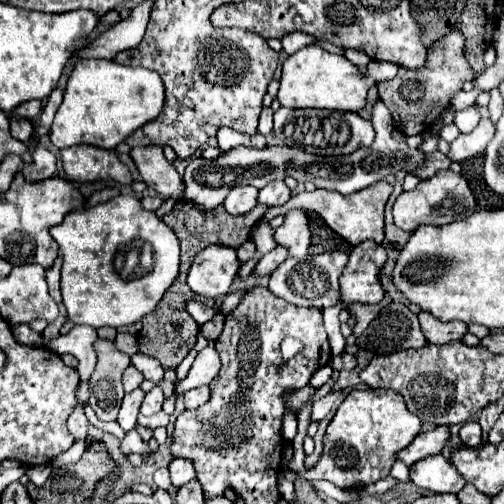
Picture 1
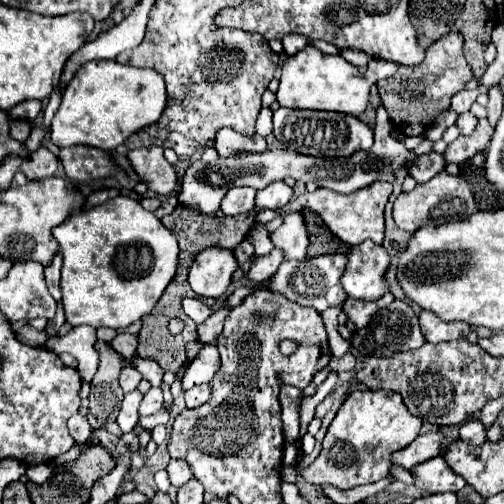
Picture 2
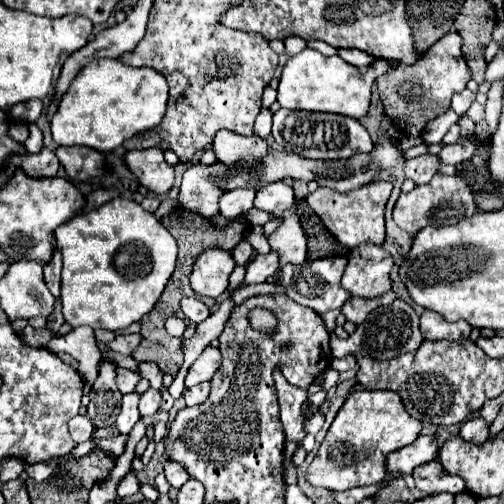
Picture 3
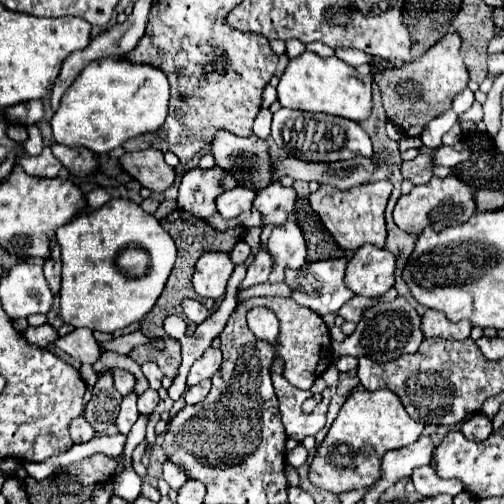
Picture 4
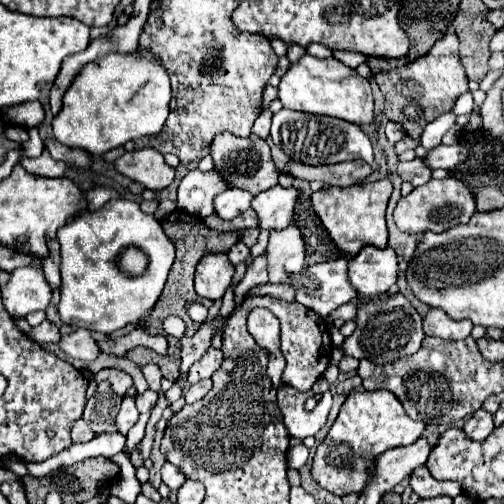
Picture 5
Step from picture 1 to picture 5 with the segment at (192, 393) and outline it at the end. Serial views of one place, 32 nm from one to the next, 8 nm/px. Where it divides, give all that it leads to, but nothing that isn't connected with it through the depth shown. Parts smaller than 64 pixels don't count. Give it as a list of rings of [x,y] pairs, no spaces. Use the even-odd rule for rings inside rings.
[[[210,378],[208,380],[200,380],[200,382],[196,382],[196,384],[192,384],[192,386],[188,386],[184,390],[184,398],[186,398],[188,404],[192,404],[192,402],[204,398],[210,388],[212,388],[212,380]]]

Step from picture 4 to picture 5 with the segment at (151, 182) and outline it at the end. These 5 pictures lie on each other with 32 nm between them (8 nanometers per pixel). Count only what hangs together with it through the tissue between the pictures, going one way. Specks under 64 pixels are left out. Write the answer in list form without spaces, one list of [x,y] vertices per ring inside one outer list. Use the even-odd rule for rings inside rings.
[[[152,148],[124,152],[124,156],[120,156],[116,160],[114,168],[122,176],[144,184],[146,188],[150,188],[154,192],[160,192],[166,186],[170,186],[170,182],[174,180],[174,174],[176,174],[176,170],[164,162],[162,154]]]

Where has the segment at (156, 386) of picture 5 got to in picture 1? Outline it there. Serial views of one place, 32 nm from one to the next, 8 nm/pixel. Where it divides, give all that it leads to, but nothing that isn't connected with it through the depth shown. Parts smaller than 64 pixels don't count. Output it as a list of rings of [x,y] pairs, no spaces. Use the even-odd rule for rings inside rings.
[[[134,354],[132,356],[132,366],[136,366],[136,370],[142,372],[144,378],[152,380],[154,384],[158,384],[164,376],[164,368],[160,366],[160,362],[150,358],[150,356],[144,356],[144,354]]]

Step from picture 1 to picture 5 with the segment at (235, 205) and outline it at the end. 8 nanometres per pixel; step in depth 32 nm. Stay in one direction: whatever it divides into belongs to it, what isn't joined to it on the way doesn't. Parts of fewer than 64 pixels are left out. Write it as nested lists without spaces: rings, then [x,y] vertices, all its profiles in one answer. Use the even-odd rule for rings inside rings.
[[[228,188],[228,190],[220,192],[220,196],[216,196],[216,200],[214,200],[216,214],[222,220],[234,220],[236,216],[240,216],[242,212],[246,212],[250,208],[252,198],[254,196],[250,192],[244,192],[238,188]]]

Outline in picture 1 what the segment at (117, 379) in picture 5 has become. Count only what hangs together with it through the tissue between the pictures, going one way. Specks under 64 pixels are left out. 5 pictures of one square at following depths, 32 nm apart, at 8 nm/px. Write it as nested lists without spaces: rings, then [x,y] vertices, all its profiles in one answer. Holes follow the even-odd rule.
[[[128,366],[122,374],[122,386],[124,386],[124,392],[132,392],[134,388],[140,386],[140,382],[144,380],[144,376],[140,372],[136,372],[134,366]]]

